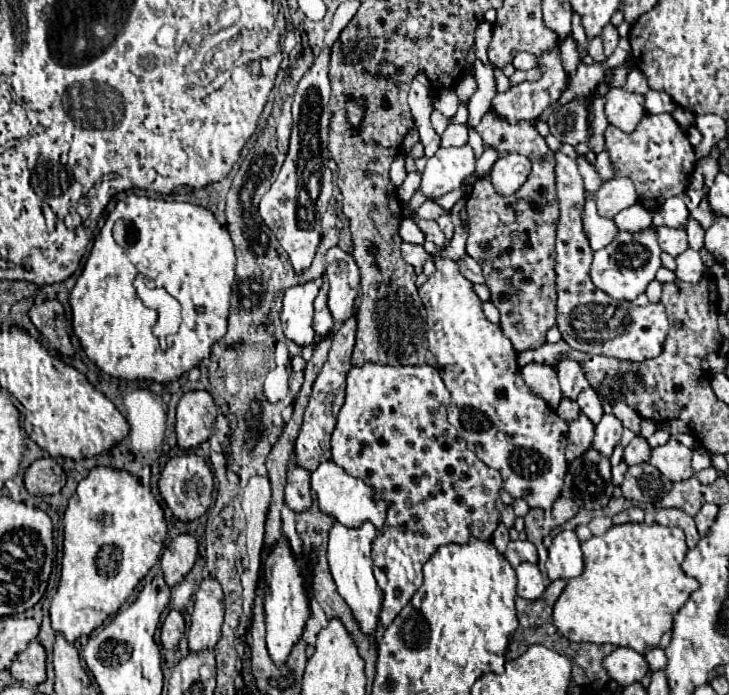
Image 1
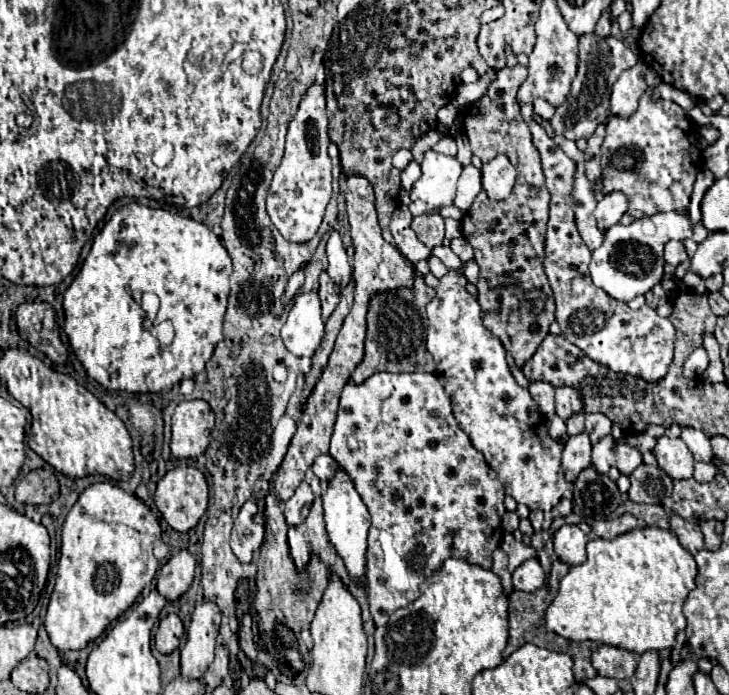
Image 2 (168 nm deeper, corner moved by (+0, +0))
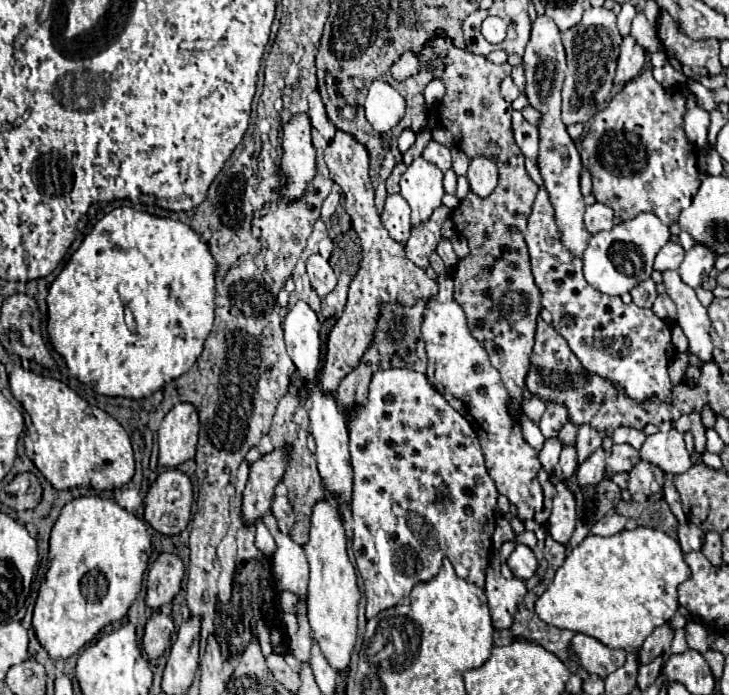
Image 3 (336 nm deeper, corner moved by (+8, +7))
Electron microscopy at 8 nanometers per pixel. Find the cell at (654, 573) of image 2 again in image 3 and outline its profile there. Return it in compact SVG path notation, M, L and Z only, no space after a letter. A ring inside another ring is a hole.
M638 526L636 530L624 530L606 538L588 534L572 552L568 552L546 592L536 600L536 614L552 626L592 636L608 648L638 650L656 626L662 626L674 616L678 608L676 588L688 578L690 568L684 562L680 544L660 530Z

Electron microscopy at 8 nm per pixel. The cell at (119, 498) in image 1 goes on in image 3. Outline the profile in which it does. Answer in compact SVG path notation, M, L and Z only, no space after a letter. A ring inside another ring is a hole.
M80 496L62 508L50 532L50 566L44 582L40 584L32 620L36 638L52 660L66 660L74 656L82 646L94 640L104 626L126 616L130 604L136 600L142 588L142 578L148 568L150 552L152 544L146 524L138 520L132 512L120 508L116 500L102 496Z

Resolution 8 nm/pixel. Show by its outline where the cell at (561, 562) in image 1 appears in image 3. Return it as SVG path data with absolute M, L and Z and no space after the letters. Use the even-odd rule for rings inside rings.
M560 482L556 486L556 496L550 512L550 534L556 542L566 544L574 532L576 524L576 500L572 490Z

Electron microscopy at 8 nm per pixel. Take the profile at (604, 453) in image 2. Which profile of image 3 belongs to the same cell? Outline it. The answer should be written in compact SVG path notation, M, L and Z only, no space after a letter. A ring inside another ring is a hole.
M596 450L586 462L582 462L578 466L578 484L580 486L596 486L602 478L604 478L604 468L606 468L606 462L604 462L604 450Z

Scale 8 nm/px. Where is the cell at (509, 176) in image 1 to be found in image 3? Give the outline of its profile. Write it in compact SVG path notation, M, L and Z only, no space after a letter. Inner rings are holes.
M474 158L468 166L468 174L466 174L468 182L470 182L470 190L480 196L480 198L486 198L494 188L496 188L496 182L498 182L498 170L496 170L496 164L488 158Z

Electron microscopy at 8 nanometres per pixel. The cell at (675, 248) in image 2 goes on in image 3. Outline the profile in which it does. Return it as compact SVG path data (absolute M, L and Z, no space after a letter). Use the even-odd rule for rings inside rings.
M668 242L654 260L654 270L658 272L666 272L666 270L678 270L680 262L684 258L684 248L680 244L672 244Z

